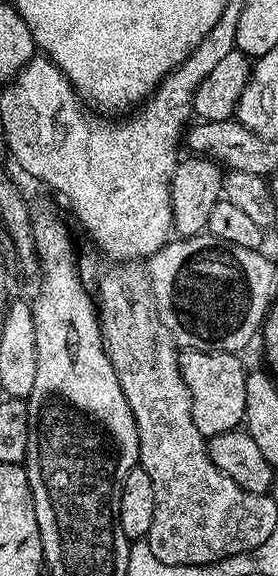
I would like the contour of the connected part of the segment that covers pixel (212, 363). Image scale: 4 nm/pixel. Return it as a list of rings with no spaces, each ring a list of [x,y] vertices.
[[[230,351],[179,352],[180,372],[192,402],[192,420],[206,437],[237,430],[244,423],[246,409],[246,366],[239,354]]]

